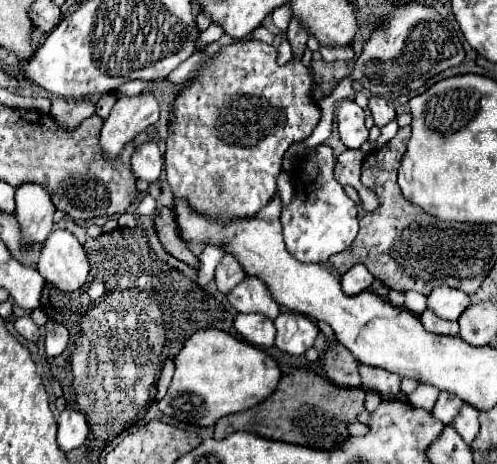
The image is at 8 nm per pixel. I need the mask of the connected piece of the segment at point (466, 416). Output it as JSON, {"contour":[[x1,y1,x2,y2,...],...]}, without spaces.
{"contour":[[462,405,462,409,458,411,458,415,452,421,452,427,458,431,458,435,470,445,474,441,474,437,480,431,480,423,478,423,478,411,470,405]]}

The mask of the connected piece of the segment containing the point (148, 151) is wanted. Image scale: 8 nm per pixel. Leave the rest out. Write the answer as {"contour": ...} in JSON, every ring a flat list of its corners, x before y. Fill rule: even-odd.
{"contour":[[144,143,138,145,132,159,130,159,130,171,136,179,142,181,156,181,162,171,162,155,158,151,156,143]]}

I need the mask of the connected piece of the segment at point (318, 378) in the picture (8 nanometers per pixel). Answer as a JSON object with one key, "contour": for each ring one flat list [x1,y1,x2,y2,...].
{"contour":[[298,369,292,375,284,375,276,391,260,405,242,413,226,415,216,423,214,439,224,439,236,431,248,431,266,439,308,445,308,447,332,447,344,441,344,431,356,415,364,411,364,389,344,389,328,381,316,371]]}

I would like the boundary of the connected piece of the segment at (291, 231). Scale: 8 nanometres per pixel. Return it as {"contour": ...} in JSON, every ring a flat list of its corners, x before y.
{"contour":[[318,145,306,149,306,159,296,165,296,193,288,207,282,211,282,227,284,227,284,243,288,251,296,255,298,261,304,263,324,263,330,255,344,251,350,247,358,233,356,205,344,195,342,185,334,179,336,157,332,147]]}

